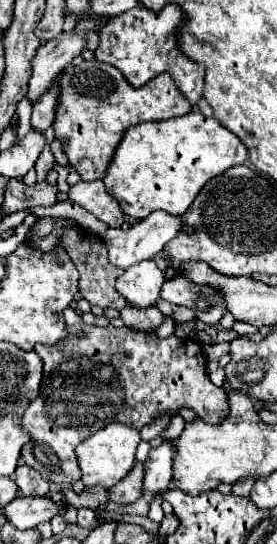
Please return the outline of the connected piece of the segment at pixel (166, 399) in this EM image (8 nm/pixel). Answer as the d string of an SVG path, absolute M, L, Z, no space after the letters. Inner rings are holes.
M66 308L64 310L66 326L70 334L84 332L84 338L68 336L64 342L58 342L54 346L38 344L34 350L44 362L44 378L40 384L40 394L30 406L26 408L22 416L22 426L32 434L34 446L24 446L22 460L24 464L32 466L40 472L40 476L54 484L72 484L80 480L80 466L74 454L74 448L92 436L94 432L102 430L112 416L112 422L130 424L134 428L142 428L150 422L154 422L162 414L176 414L180 408L192 408L198 418L204 422L220 424L228 418L228 402L226 392L222 386L214 386L206 374L206 356L198 342L190 338L176 338L174 334L160 340L152 330L138 332L132 328L114 328L112 324L106 328L100 326L88 326L82 322L82 316Z

